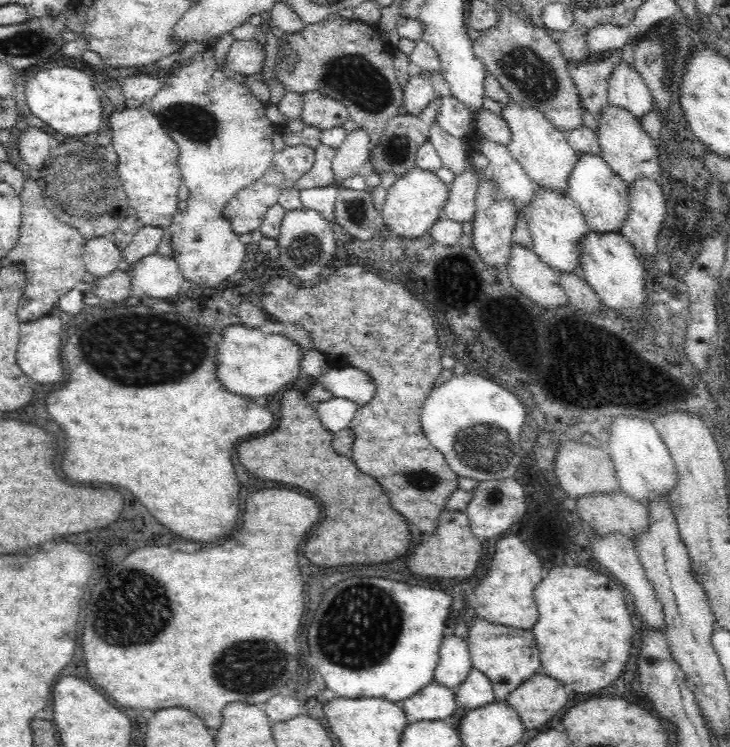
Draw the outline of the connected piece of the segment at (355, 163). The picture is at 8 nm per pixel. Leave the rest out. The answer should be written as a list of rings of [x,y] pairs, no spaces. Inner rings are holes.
[[[354,130],[347,134],[342,145],[335,150],[330,166],[335,177],[335,185],[359,174],[360,168],[366,164],[371,153],[370,146],[366,131]]]

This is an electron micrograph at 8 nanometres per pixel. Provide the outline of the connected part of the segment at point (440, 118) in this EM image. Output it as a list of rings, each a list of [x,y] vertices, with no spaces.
[[[453,95],[440,99],[440,109],[435,117],[437,126],[454,139],[469,141],[475,130],[474,116],[471,111]]]

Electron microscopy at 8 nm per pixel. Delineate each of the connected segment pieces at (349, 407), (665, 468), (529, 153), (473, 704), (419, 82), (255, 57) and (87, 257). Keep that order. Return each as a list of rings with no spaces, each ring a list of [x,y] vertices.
[[[332,397],[314,408],[322,420],[322,426],[330,432],[340,432],[348,428],[356,412],[356,403],[345,398]]]
[[[622,414],[610,419],[612,422],[608,424],[610,434],[607,450],[610,451],[610,461],[614,465],[619,488],[644,505],[652,502],[654,494],[668,498],[669,492],[676,484],[677,468],[653,421],[649,418]]]
[[[513,100],[502,106],[500,116],[511,131],[507,144],[510,155],[523,166],[524,173],[535,185],[566,193],[570,172],[577,163],[577,153],[568,145],[566,134],[559,132],[536,108],[524,107]]]
[[[472,668],[466,680],[456,688],[455,701],[468,709],[480,708],[494,702],[494,689],[490,679],[484,673]]]
[[[423,71],[409,76],[403,87],[403,105],[407,114],[417,116],[428,106],[432,98],[436,98],[437,93],[432,85],[432,78],[433,73]]]
[[[235,40],[225,58],[229,72],[245,74],[249,77],[256,72],[260,73],[262,62],[264,62],[262,46],[257,41],[251,40]]]
[[[110,236],[94,237],[86,243],[82,255],[82,263],[85,264],[86,272],[102,278],[117,269],[118,261],[123,255]]]

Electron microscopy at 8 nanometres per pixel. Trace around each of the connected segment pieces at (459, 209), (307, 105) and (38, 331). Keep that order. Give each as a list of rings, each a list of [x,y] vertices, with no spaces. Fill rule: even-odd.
[[[468,162],[466,170],[460,176],[455,176],[448,185],[448,196],[442,206],[442,216],[461,223],[472,221],[477,183],[477,170]]]
[[[318,91],[300,94],[302,111],[300,118],[304,126],[314,126],[320,131],[340,128],[349,120],[349,112],[338,100]]]
[[[46,314],[30,322],[20,324],[20,344],[18,344],[18,364],[22,372],[36,380],[38,384],[52,384],[60,382],[64,376],[64,368],[61,361],[61,338],[64,324],[60,317]]]

